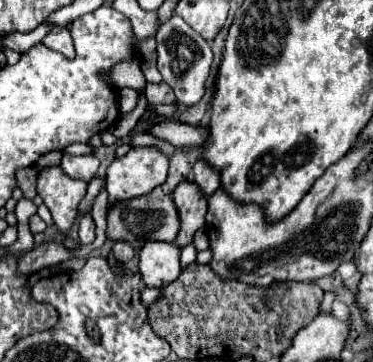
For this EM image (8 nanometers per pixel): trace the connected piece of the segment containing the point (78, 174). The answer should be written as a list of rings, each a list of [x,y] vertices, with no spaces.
[[[89,153],[89,155],[63,155],[61,165],[59,165],[71,179],[81,179],[81,181],[91,181],[97,173],[99,159]]]

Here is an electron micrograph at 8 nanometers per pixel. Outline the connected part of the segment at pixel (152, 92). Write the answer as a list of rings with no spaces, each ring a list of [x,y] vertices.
[[[147,83],[145,85],[145,97],[153,105],[173,103],[175,101],[175,95],[173,95],[173,91],[167,83]]]

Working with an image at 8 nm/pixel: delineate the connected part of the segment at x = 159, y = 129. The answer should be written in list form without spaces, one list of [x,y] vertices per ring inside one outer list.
[[[161,121],[161,123],[155,123],[149,133],[157,139],[163,139],[175,147],[179,145],[195,145],[195,147],[201,147],[203,145],[203,139],[207,135],[205,131],[207,127],[193,127],[193,125],[187,125],[187,123],[179,123],[179,121]]]

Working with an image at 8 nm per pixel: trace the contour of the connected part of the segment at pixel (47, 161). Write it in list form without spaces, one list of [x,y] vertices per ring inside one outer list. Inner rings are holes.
[[[51,151],[51,153],[45,153],[43,157],[39,157],[39,161],[35,163],[35,167],[41,171],[41,169],[45,169],[45,167],[59,165],[59,159],[61,159],[61,151]]]

